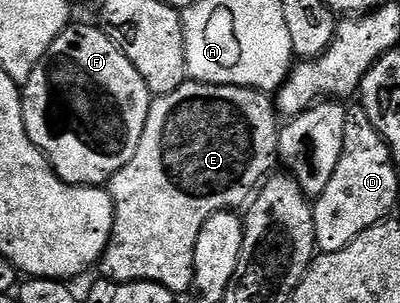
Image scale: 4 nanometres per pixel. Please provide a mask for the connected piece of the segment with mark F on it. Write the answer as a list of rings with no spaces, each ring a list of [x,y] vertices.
[[[70,24],[49,45],[45,57],[33,69],[27,83],[22,84],[23,120],[25,129],[40,151],[47,157],[55,176],[72,187],[93,187],[106,184],[137,153],[145,121],[153,98],[145,77],[133,69],[133,61],[104,33],[101,27]]]

